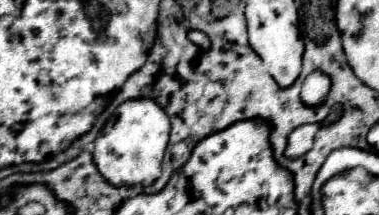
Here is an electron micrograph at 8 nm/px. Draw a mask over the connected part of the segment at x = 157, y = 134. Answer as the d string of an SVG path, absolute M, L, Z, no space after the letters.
M149 98L125 100L117 106L113 120L97 136L93 146L93 158L99 172L113 186L133 186L133 184L151 184L161 174L161 160L169 142L171 120L167 112Z

